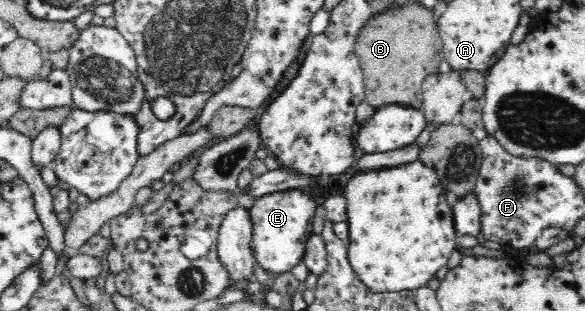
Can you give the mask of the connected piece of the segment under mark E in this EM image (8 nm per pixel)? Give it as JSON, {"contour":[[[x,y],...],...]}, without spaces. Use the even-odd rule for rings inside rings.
{"contour":[[[298,189],[263,194],[255,199],[248,210],[253,226],[252,250],[261,268],[277,275],[292,270],[302,260],[316,208],[314,199]]]}

